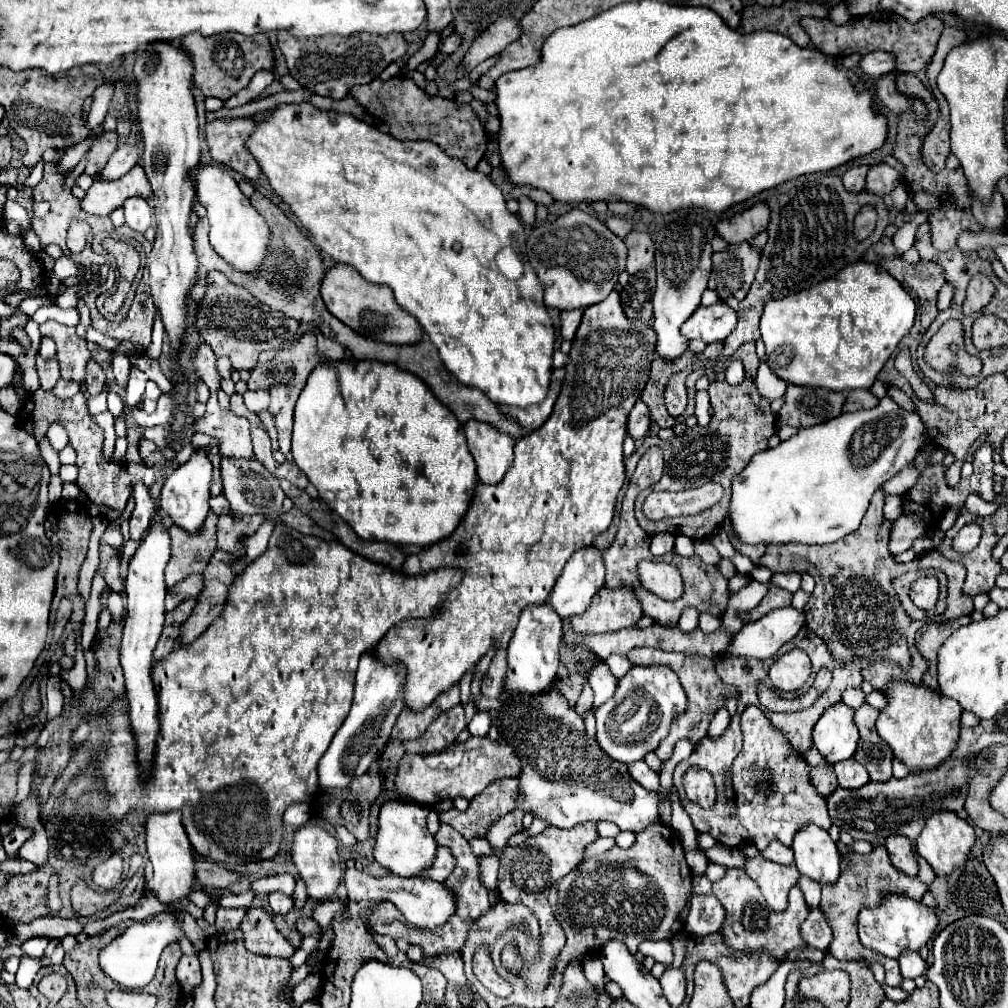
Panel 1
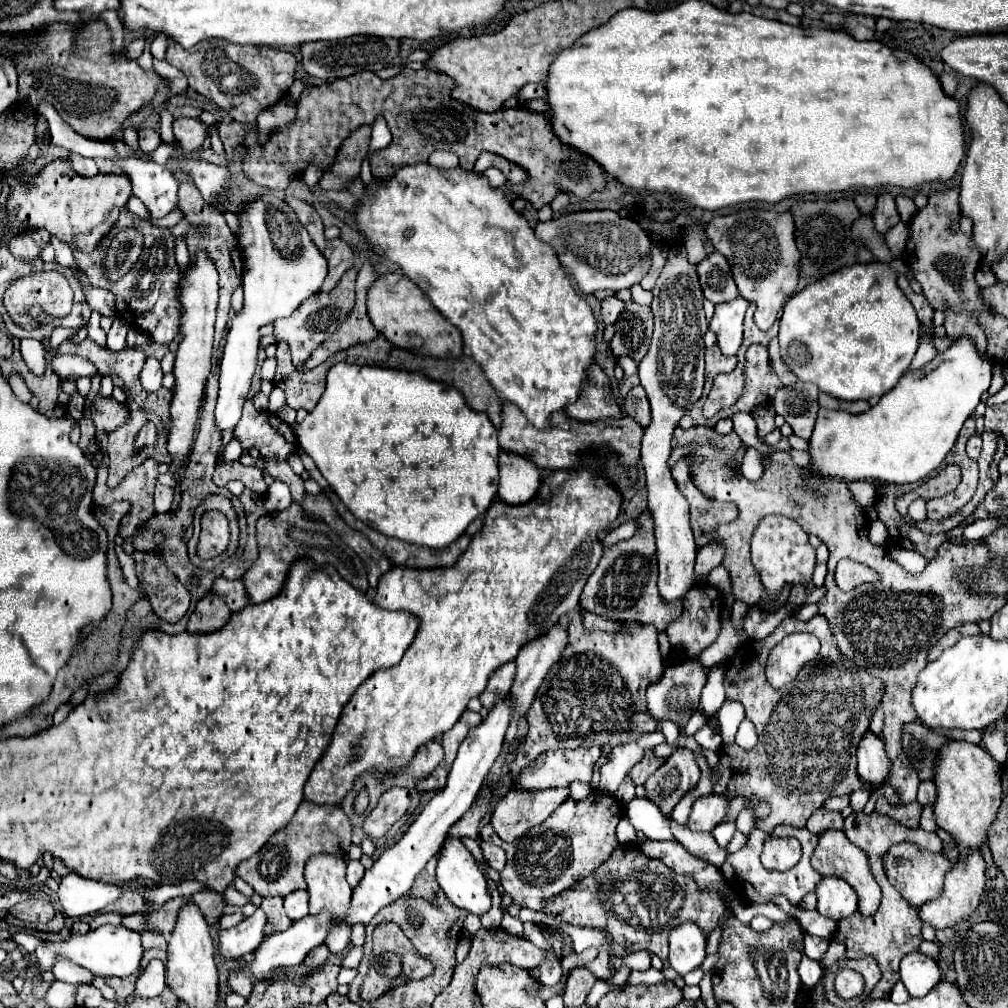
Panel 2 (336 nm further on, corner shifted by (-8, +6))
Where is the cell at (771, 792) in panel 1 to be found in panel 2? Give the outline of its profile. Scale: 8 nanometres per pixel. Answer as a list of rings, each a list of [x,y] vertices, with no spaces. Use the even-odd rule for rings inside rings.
[[[827,829],[819,835],[819,843],[817,849],[813,853],[813,861],[811,865],[821,873],[821,875],[835,875],[841,877],[845,881],[851,883],[851,887],[855,887],[857,895],[859,895],[859,911],[863,915],[873,915],[873,911],[877,911],[879,901],[881,901],[881,889],[877,885],[877,881],[871,875],[871,867],[869,867],[869,859],[865,855],[865,851],[861,851],[857,845],[853,845],[843,831],[839,829]]]

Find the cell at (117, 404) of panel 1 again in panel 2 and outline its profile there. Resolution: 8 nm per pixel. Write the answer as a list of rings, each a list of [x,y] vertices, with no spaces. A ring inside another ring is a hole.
[[[157,485],[155,487],[155,495],[153,495],[153,505],[155,505],[155,513],[167,513],[171,507],[175,491],[171,487],[165,485]]]

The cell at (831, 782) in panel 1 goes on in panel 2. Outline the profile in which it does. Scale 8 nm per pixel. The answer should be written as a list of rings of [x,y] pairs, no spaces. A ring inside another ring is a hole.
[[[821,807],[821,809],[817,809],[813,815],[811,815],[811,819],[807,821],[807,829],[809,831],[813,831],[815,835],[819,835],[819,831],[825,831],[825,829],[841,829],[843,827],[843,817],[841,817],[841,813],[837,813],[837,811],[825,811],[825,807]]]

